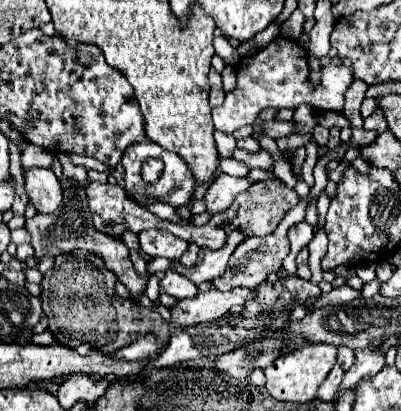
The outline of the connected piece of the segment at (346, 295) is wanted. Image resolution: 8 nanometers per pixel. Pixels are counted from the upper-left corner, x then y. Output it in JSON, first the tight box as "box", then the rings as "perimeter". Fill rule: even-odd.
{"box":[314,285,360,309],"perimeter":[[[342,285],[342,287],[332,289],[332,291],[326,293],[326,295],[320,295],[320,299],[318,299],[318,303],[314,305],[314,309],[324,307],[324,305],[332,305],[332,307],[334,307],[334,305],[346,305],[346,303],[358,299],[358,297],[360,297],[360,291],[356,291],[356,289],[348,287],[348,285]]]}

